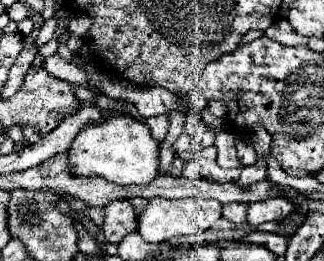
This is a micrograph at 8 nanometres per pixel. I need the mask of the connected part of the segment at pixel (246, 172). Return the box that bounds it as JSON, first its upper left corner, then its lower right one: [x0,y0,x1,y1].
[237,156,267,184]

